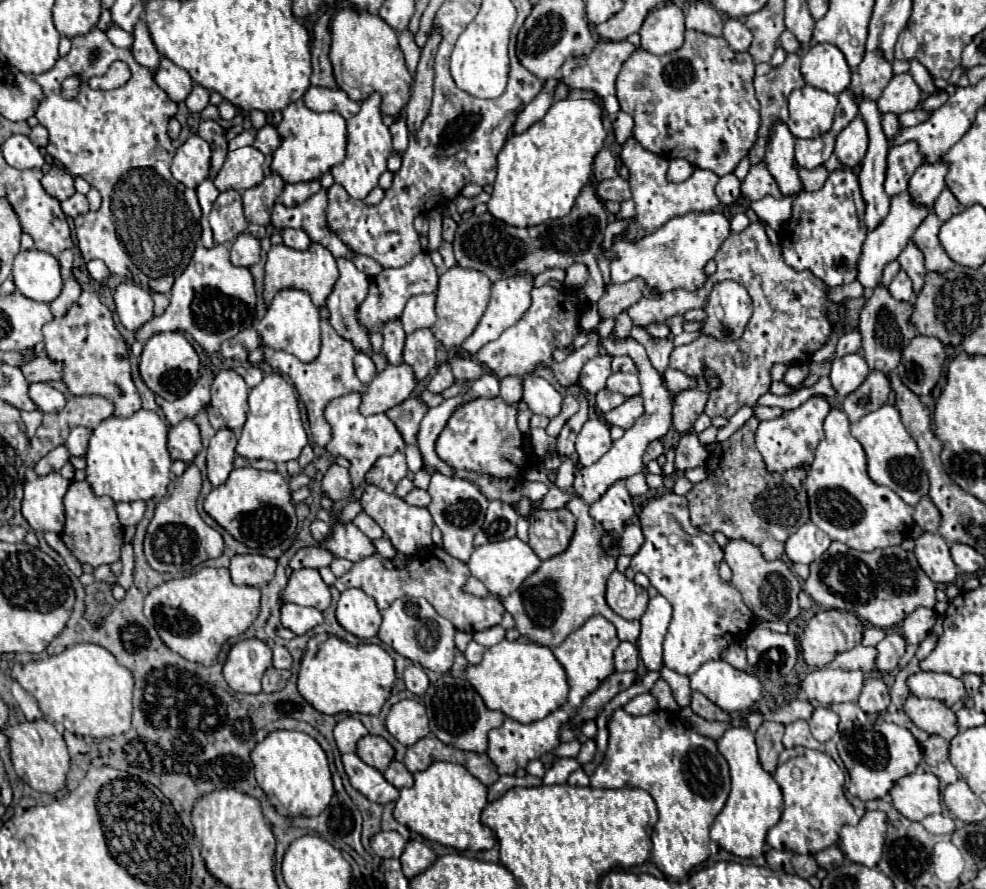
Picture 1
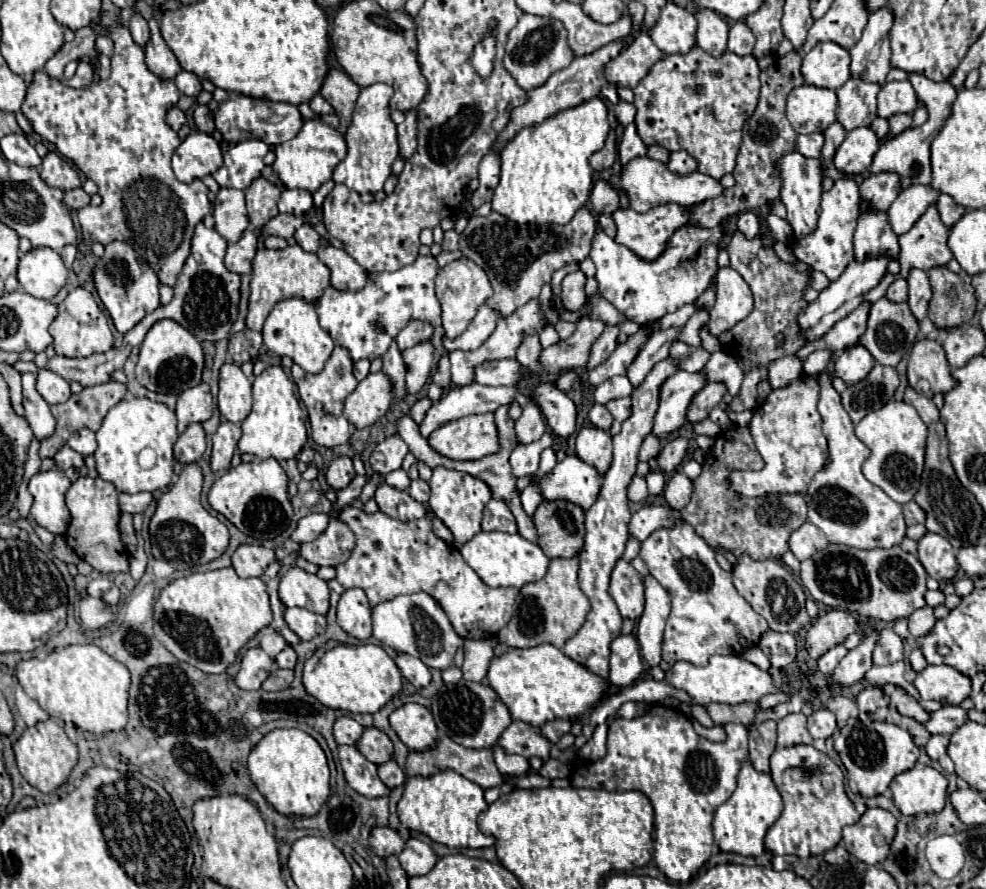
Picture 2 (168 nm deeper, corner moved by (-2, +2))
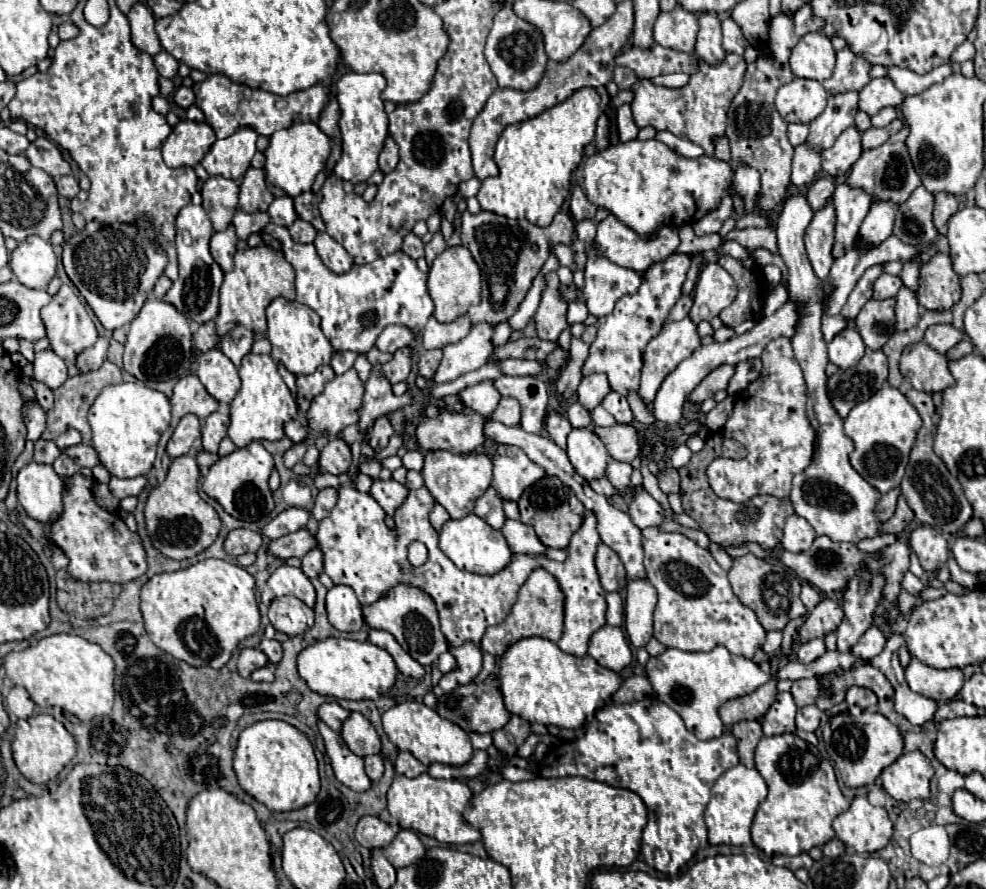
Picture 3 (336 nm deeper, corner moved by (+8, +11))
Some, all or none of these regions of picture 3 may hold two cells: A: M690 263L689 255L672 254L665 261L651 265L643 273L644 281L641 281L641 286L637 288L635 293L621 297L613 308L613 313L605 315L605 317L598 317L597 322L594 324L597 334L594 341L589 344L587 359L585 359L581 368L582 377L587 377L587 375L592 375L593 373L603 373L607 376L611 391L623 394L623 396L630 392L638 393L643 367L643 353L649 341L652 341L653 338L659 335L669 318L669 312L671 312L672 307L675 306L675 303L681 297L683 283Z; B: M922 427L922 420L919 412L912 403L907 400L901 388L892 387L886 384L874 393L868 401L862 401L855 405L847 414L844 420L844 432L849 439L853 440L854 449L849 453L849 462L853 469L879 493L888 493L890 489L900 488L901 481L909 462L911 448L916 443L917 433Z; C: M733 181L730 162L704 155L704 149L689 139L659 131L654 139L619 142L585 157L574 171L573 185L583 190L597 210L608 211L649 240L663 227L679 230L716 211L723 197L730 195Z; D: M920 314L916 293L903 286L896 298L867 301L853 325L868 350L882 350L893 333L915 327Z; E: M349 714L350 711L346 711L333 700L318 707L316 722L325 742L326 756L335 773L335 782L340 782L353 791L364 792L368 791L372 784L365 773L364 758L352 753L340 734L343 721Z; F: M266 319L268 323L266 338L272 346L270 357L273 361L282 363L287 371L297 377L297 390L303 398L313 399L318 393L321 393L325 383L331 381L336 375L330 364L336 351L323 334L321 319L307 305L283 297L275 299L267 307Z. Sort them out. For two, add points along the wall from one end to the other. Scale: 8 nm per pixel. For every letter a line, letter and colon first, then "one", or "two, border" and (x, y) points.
A: one
B: one
C: two, border (654, 138), (664, 142), (682, 156), (694, 158), (701, 154), (703, 155)
D: two, border (896, 298), (893, 313), (896, 331)
E: two, border (317, 716), (328, 725), (339, 732)
F: two, border (329, 364), (322, 364), (313, 372), (297, 377)

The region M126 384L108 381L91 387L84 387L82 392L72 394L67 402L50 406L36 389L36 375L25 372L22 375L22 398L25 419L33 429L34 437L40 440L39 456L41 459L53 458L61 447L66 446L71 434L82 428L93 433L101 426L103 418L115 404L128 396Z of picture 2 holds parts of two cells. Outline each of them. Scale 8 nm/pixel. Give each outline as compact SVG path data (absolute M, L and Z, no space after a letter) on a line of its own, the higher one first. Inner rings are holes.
M25 372L22 375L22 398L25 419L33 429L34 437L40 441L50 437L55 431L55 417L50 410L50 404L36 389L36 375Z
M108 381L91 387L84 387L82 392L72 394L67 402L50 406L50 410L55 417L55 431L48 438L40 441L39 456L41 459L53 458L61 447L66 446L71 434L82 428L87 428L93 433L101 426L103 418L113 408L115 404L121 402L128 396L126 384Z

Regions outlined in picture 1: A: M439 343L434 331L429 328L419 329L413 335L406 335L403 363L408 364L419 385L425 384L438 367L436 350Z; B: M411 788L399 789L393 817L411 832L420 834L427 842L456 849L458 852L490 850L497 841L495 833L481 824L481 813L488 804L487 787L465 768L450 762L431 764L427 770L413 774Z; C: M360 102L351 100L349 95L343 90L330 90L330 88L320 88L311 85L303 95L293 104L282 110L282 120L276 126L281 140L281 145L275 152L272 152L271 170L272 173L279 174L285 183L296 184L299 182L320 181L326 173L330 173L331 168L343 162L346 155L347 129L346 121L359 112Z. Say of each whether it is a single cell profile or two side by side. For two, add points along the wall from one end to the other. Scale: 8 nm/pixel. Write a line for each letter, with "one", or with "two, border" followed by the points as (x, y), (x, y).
A: one
B: one
C: two, border (303, 99), (302, 101), (315, 111), (336, 111), (346, 120)

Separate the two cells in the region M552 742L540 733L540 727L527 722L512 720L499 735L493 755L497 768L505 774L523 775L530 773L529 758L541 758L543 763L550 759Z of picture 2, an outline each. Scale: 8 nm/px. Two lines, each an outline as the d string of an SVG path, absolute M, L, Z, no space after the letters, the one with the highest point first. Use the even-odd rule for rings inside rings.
M512 720L506 730L499 735L499 739L496 743L496 747L502 748L506 754L523 756L523 758L526 759L536 756L541 758L543 763L550 759L551 745L552 742L548 741L548 738L544 737L544 735L540 733L540 727L518 720Z
M493 747L493 755L497 768L505 774L523 775L524 773L530 773L530 765L528 759L523 756L506 754L502 748Z

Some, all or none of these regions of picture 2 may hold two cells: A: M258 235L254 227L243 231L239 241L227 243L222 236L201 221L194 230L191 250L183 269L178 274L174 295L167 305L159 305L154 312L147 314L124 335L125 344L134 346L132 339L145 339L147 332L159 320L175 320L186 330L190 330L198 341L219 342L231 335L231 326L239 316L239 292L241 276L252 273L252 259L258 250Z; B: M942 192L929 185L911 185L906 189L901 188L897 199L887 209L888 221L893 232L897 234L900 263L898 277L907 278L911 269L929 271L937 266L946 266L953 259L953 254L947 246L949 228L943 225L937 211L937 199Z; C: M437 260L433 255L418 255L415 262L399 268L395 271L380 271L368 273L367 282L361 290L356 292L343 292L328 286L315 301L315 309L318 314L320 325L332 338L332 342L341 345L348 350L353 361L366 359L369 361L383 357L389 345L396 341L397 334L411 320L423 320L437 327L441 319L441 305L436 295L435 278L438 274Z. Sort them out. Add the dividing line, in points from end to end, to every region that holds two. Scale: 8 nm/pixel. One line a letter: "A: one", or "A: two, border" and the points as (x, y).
A: two, border (228, 243), (223, 254), (223, 263), (231, 271), (241, 275)
B: two, border (935, 205), (930, 205), (914, 224), (898, 237)
C: one

